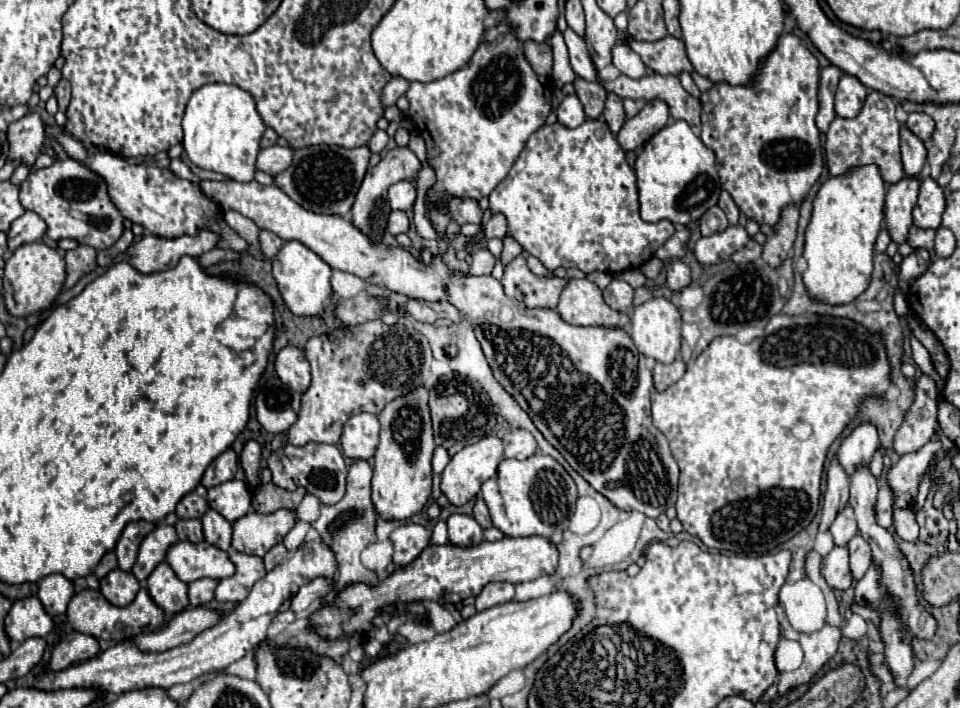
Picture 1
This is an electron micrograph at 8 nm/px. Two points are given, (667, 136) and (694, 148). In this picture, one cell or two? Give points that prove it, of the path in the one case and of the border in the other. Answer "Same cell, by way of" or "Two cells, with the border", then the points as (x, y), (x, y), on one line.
Same cell, by way of (684, 133)

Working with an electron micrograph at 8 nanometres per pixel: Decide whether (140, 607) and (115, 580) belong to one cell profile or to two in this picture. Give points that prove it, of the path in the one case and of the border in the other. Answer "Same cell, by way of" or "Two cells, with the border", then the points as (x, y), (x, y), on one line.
Two cells, with the border (99, 589), (100, 593), (102, 593), (102, 595), (112, 605), (118, 607), (125, 607), (126, 605), (129, 605), (132, 601), (134, 601), (142, 585)

